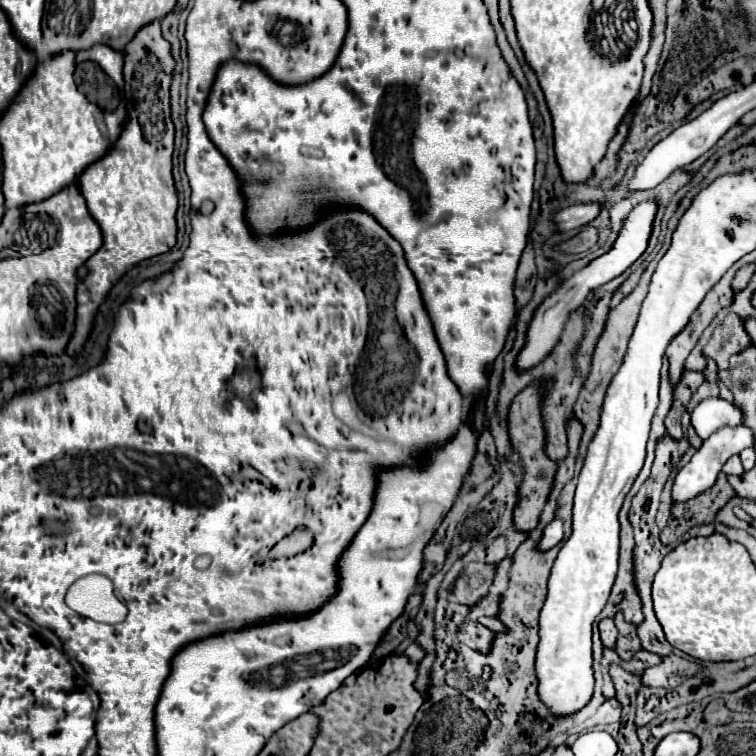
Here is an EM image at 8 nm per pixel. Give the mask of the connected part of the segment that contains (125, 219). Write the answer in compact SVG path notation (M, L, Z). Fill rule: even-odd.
M165 96L163 98L163 112L159 112L157 120L157 130L151 136L151 140L147 140L143 136L143 130L139 126L137 114L133 108L127 110L127 124L123 126L123 132L119 136L119 140L109 148L109 152L95 160L93 164L89 164L81 176L79 176L79 190L83 194L83 198L87 200L87 208L91 212L91 216L95 218L95 222L101 228L103 234L103 246L85 262L87 266L87 276L83 278L83 282L77 286L77 314L75 314L75 332L73 338L69 342L69 354L77 354L89 334L89 322L93 322L95 310L97 306L105 300L105 294L109 292L109 288L119 280L119 276L131 268L133 264L151 258L155 254L163 254L169 248L173 248L175 244L175 234L177 234L177 222L175 222L175 212L177 212L177 192L173 186L173 176L171 176L171 154L173 154L173 138L175 138L175 126L171 120L171 108Z

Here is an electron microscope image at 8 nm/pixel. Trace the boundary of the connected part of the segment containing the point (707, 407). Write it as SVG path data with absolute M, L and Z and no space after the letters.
M711 398L703 400L691 414L691 424L701 440L707 440L713 432L723 426L739 426L743 424L743 410L733 402Z

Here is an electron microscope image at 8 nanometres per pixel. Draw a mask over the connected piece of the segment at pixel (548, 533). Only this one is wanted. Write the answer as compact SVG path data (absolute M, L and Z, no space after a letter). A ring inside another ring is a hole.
M555 518L551 524L547 524L547 528L543 530L543 538L539 542L539 550L547 550L553 548L555 544L559 544L563 540L563 520Z

